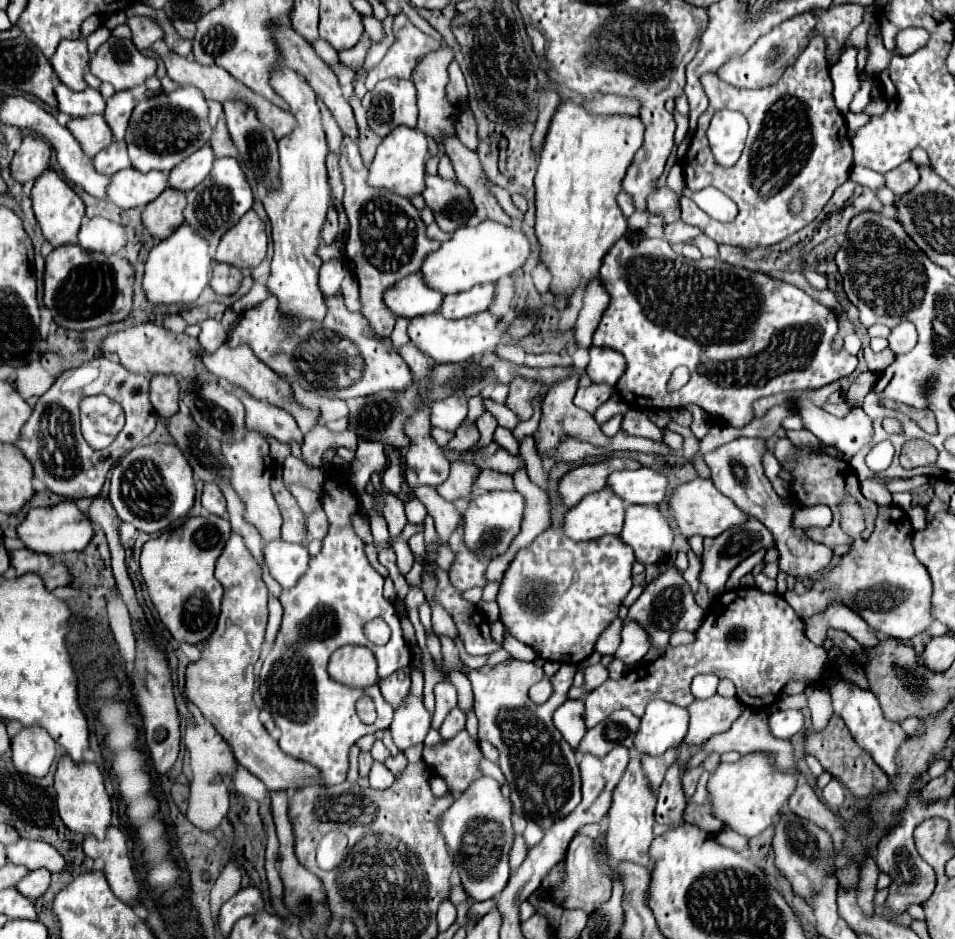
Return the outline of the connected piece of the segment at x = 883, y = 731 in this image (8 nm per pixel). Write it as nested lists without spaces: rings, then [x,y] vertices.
[[[841,679],[837,681],[831,689],[831,699],[833,699],[833,709],[837,715],[841,715],[841,719],[845,721],[845,725],[849,727],[853,739],[863,747],[867,749],[875,763],[889,775],[897,775],[899,771],[899,765],[897,765],[897,753],[899,753],[899,747],[907,741],[907,733],[903,731],[903,727],[899,723],[891,723],[891,721],[885,721],[883,713],[881,713],[881,707],[879,707],[879,701],[877,697],[867,691],[867,689],[861,689],[859,685],[855,685],[853,681],[847,681],[847,679]]]

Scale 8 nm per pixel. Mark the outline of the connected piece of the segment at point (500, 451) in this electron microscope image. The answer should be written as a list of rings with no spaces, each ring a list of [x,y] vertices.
[[[491,443],[489,447],[481,449],[479,453],[475,455],[463,455],[463,453],[449,453],[449,461],[455,461],[455,459],[469,459],[473,461],[477,467],[481,469],[495,469],[499,473],[509,473],[513,475],[518,469],[525,467],[523,458],[505,451],[503,447],[499,447],[497,443]]]

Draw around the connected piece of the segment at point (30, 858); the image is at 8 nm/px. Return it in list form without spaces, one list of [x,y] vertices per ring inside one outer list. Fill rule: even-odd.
[[[17,839],[15,843],[5,847],[5,853],[11,863],[25,865],[31,871],[39,867],[45,867],[49,871],[61,871],[65,863],[55,847],[33,839]]]

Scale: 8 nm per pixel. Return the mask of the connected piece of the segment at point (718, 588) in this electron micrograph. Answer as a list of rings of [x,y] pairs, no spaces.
[[[749,517],[749,521],[745,525],[739,525],[737,529],[727,529],[721,537],[715,539],[705,539],[703,543],[703,555],[701,555],[701,573],[699,573],[699,581],[701,585],[707,589],[709,597],[719,597],[725,591],[725,583],[731,575],[731,571],[749,555],[753,555],[755,551],[759,551],[761,547],[771,547],[773,545],[773,535],[771,531],[759,523],[757,519]]]

